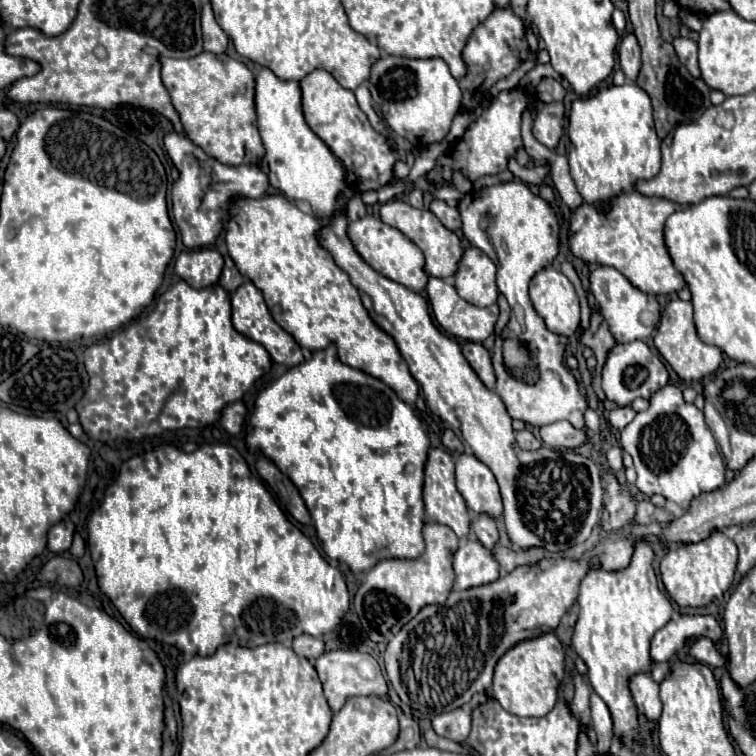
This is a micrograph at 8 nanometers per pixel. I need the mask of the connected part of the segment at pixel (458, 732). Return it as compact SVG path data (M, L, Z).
M482 695L474 697L470 703L454 709L454 711L448 711L448 713L440 713L432 719L432 727L434 731L440 735L440 737L446 737L446 739L452 739L456 743L464 743L464 739L468 737L470 733L470 711L472 707L476 707L480 703Z

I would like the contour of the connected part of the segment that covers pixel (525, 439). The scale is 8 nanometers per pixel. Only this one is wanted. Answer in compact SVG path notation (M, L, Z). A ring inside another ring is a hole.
M528 429L518 431L518 433L516 433L516 441L518 441L518 445L520 445L522 449L526 449L526 451L536 451L536 449L542 447L542 441L540 441L532 431L528 431Z

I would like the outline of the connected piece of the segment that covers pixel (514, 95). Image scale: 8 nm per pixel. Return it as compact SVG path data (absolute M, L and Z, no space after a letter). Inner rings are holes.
M522 87L502 91L492 101L492 105L474 121L474 125L470 129L466 129L464 137L458 143L458 151L452 151L452 153L446 153L446 155L438 157L436 167L426 175L426 179L432 185L436 185L436 183L452 185L454 171L460 171L466 179L476 181L482 175L498 175L504 169L508 169L508 159L516 157L516 151L522 147L520 123L522 123L522 113L526 111L526 107L530 107L528 91L524 91Z

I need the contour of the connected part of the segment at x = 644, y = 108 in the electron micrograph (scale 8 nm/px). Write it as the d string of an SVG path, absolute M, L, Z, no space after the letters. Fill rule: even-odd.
M626 83L622 87L602 87L594 95L584 99L576 99L570 107L570 123L568 123L568 139L570 139L570 177L584 197L586 203L606 203L622 193L628 193L636 187L638 181L648 181L660 171L660 139L654 129L652 105L650 97L636 85Z

